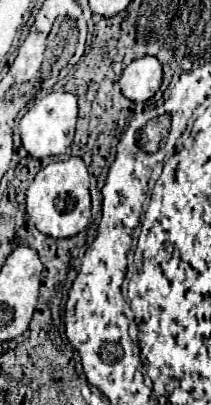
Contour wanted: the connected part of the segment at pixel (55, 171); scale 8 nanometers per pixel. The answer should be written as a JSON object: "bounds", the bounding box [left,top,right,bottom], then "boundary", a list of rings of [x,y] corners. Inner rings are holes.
{"bounds":[26,158,90,238],"boundary":[[[82,158],[52,162],[38,170],[26,192],[26,212],[30,222],[34,222],[42,234],[48,234],[52,238],[70,238],[82,232],[90,220],[88,178],[88,168]]]}

